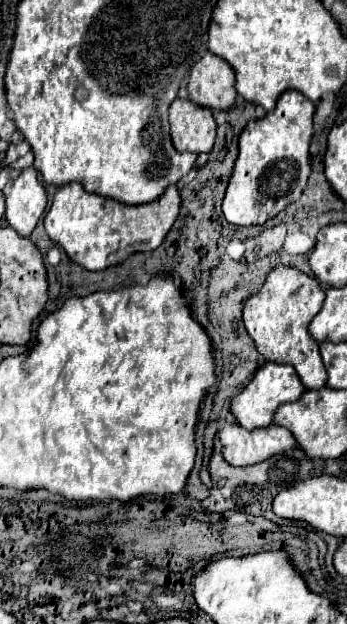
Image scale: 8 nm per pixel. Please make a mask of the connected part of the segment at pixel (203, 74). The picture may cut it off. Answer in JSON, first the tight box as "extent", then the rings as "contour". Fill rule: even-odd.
{"extent":[188,54,236,110],"contour":[[[206,54],[190,68],[188,78],[188,94],[194,104],[212,108],[212,110],[228,110],[236,102],[236,74],[232,66],[218,58],[216,54]]]}

